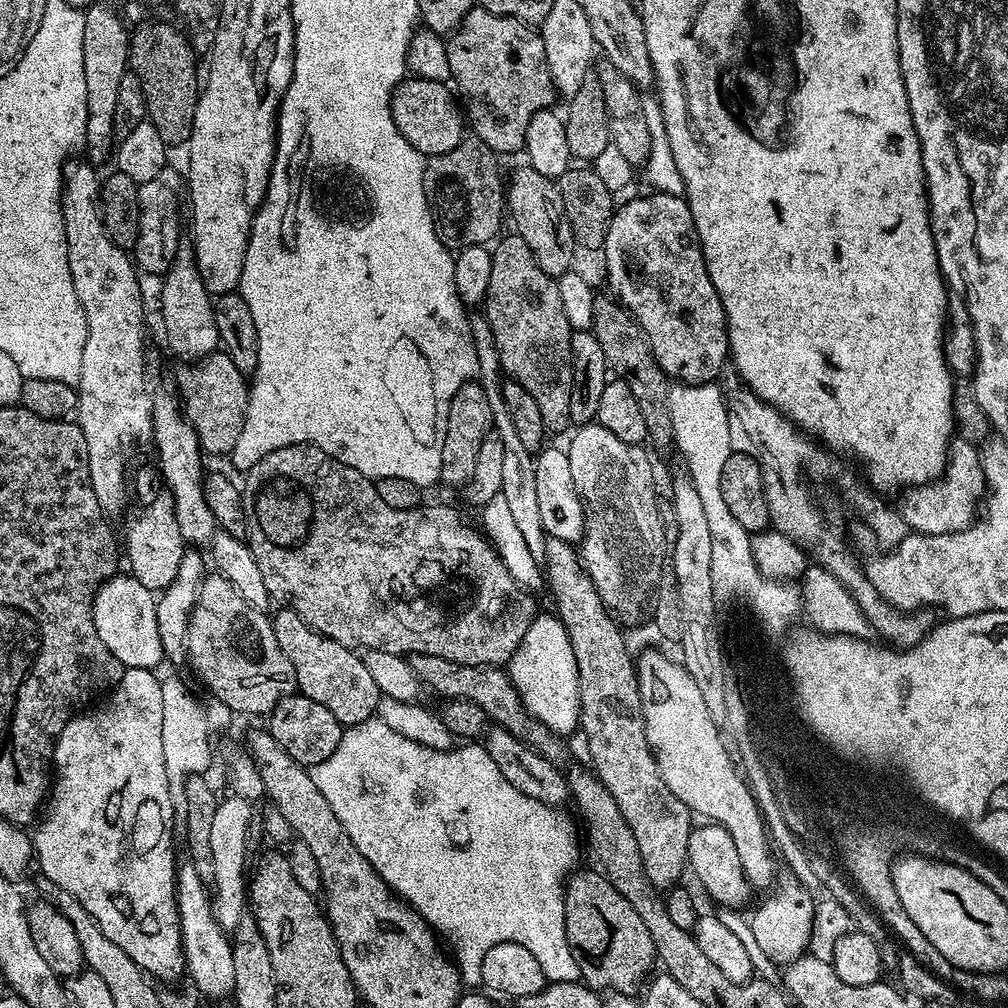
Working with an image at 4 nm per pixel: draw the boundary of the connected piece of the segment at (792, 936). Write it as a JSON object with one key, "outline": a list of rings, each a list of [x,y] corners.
{"outline":[[[788,866],[777,869],[775,888],[776,894],[771,899],[766,899],[754,914],[751,913],[749,924],[758,948],[764,950],[771,961],[777,964],[789,964],[805,955],[809,949],[817,905],[811,890],[799,882],[798,876]]]}

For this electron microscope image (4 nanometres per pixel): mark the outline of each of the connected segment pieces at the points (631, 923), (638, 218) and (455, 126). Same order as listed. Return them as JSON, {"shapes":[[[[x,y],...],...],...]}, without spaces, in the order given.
{"shapes":[[[[573,871],[564,890],[564,917],[566,918],[566,938],[570,942],[570,950],[574,954],[574,962],[578,962],[580,980],[597,993],[621,992],[635,997],[645,987],[652,964],[657,963],[654,938],[650,938],[650,930],[646,930],[646,922],[642,922],[638,910],[618,894],[614,885],[606,879],[603,872]]],[[[659,191],[650,195],[640,196],[621,208],[619,205],[612,213],[602,249],[604,260],[608,263],[608,284],[616,291],[615,299],[640,324],[649,348],[665,375],[681,384],[711,384],[725,371],[724,363],[726,366],[730,360],[728,319],[718,298],[718,290],[714,290],[714,282],[704,265],[700,239],[687,200],[683,195]]],[[[406,78],[392,92],[391,112],[399,132],[426,158],[456,149],[466,134],[466,120],[453,89],[446,82],[436,79]]]]}

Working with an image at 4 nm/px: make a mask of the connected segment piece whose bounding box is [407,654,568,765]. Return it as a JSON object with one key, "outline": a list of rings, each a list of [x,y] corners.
{"outline":[[[412,654],[407,657],[408,664],[414,670],[421,685],[433,688],[438,695],[451,700],[469,700],[481,708],[491,721],[499,727],[510,730],[518,739],[529,744],[540,756],[546,757],[550,763],[559,765],[560,760],[568,756],[564,749],[565,741],[551,732],[542,722],[538,722],[526,710],[520,697],[520,691],[513,686],[507,671],[500,666],[462,666],[458,662],[450,662],[446,658],[438,658],[434,654]]]}

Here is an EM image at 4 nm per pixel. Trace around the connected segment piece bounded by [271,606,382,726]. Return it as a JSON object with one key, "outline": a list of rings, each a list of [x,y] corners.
{"outline":[[[287,606],[281,609],[277,616],[271,617],[272,629],[274,638],[278,638],[278,646],[282,646],[282,654],[286,654],[290,666],[294,666],[299,695],[314,698],[314,702],[326,706],[342,726],[373,719],[377,715],[376,707],[382,701],[382,693],[370,670],[366,670],[363,659],[345,644],[314,631],[294,609]]]}

